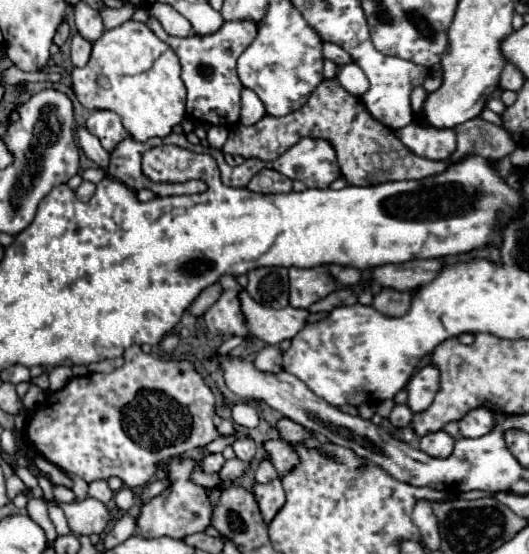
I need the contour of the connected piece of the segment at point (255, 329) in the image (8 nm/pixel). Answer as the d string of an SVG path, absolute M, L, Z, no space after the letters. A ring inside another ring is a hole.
M241 292L239 298L251 334L271 346L277 346L283 340L291 340L307 324L309 310L293 306L275 310L269 306L261 306L259 302L253 302L247 292Z

